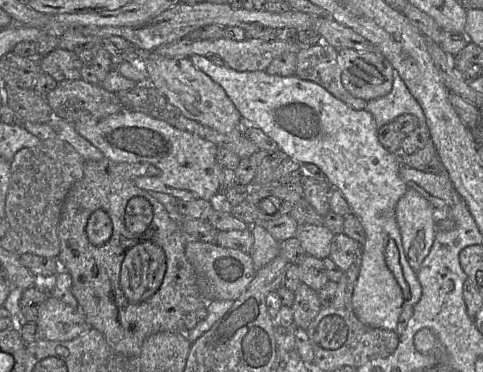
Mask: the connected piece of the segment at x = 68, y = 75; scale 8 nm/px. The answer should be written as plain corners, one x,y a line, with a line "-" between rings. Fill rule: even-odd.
58,47
44,56
39,63
42,72
49,74
58,83
81,78
83,63
75,52

